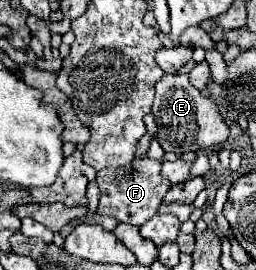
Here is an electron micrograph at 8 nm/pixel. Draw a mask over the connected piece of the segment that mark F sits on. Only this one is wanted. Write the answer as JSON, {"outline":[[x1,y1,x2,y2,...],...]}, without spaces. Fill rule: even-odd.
{"outline":[[136,158,132,164,122,168,100,170,96,182,100,182,98,186,102,190,100,206,96,212,136,226,144,224,146,218,152,218,156,214,156,208,160,206,164,194,170,190,170,182,160,176,160,162,150,158]]}

